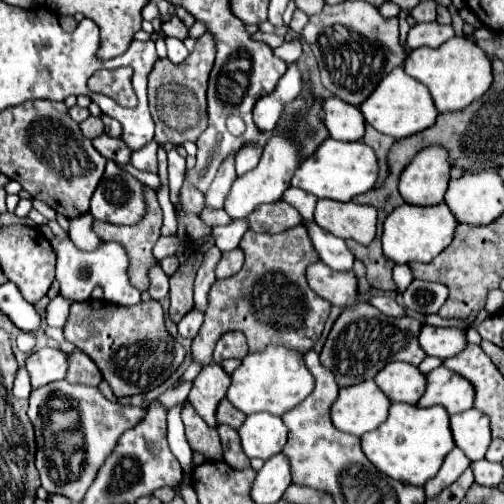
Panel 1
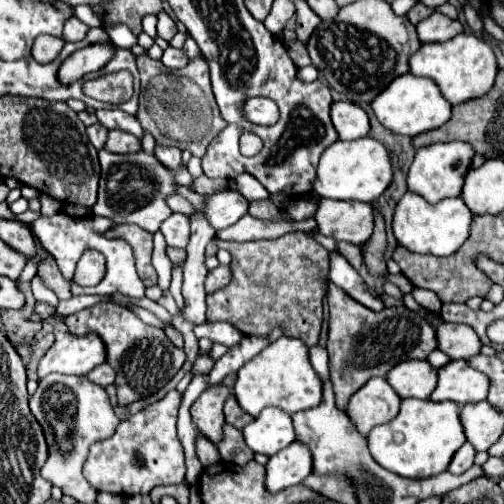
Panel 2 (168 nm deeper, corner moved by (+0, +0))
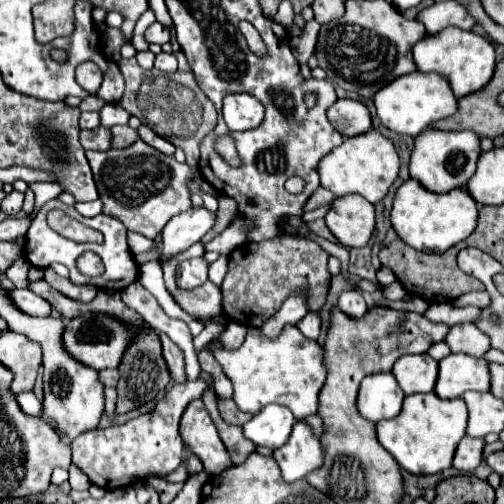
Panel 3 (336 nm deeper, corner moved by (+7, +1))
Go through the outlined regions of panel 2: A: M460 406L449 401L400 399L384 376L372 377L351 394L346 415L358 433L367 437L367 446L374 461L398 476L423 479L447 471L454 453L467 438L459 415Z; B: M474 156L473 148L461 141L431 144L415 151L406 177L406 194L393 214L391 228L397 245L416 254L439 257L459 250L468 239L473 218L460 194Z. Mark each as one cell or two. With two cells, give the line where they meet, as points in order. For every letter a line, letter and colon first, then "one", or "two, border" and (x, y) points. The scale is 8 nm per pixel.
A: two, border (401, 399), (395, 416), (376, 425), (367, 436)
B: two, border (406, 191), (417, 193), (430, 203), (435, 203), (440, 199), (451, 196), (459, 197)

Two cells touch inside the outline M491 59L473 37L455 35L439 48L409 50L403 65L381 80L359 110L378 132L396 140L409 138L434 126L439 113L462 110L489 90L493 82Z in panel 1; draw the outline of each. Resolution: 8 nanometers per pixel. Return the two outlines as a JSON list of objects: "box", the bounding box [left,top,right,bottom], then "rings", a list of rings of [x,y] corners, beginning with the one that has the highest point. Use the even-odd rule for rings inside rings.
[{"box":[403,35,493,113],"rings":[[[455,35],[439,48],[424,46],[409,50],[403,68],[408,76],[428,88],[439,113],[447,113],[467,108],[489,90],[493,82],[491,59],[473,37]]]},{"box":[359,65,439,140],"rings":[[[403,65],[396,67],[381,80],[376,90],[359,106],[359,110],[362,111],[366,122],[375,130],[396,140],[409,138],[425,128],[434,126],[439,116],[439,110],[432,101],[428,88],[408,76]]]}]

